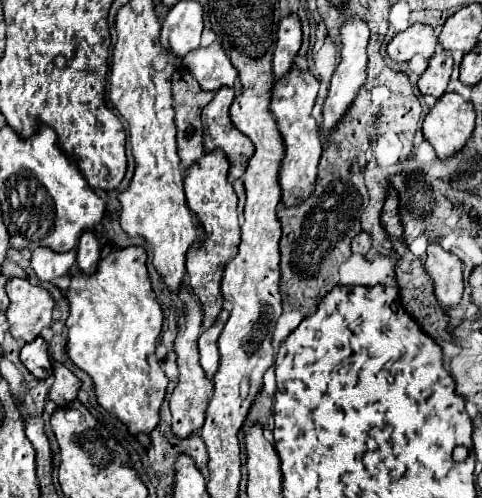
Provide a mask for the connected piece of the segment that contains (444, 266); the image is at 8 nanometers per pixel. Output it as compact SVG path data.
M430 243L428 259L424 267L434 281L434 291L436 291L438 301L444 307L458 305L462 299L462 291L464 291L462 261L454 253L444 251L438 243Z

